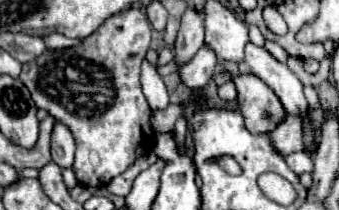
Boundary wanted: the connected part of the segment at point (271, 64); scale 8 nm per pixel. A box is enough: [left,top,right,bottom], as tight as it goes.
[245,43,309,119]

